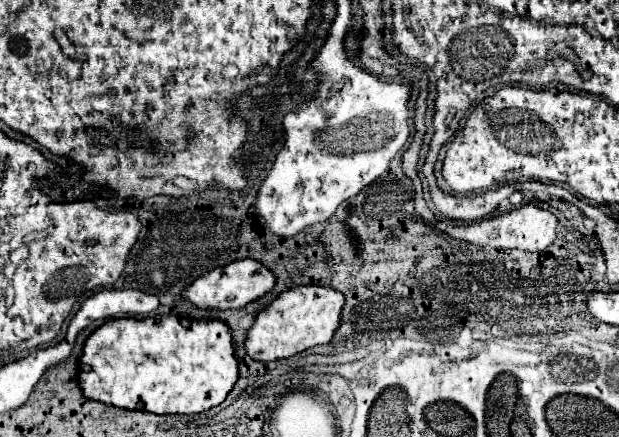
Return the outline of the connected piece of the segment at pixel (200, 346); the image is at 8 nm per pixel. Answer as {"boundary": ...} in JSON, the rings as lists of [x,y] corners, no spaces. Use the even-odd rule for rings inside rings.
{"boundary":[[[182,316],[104,322],[84,344],[80,388],[86,398],[152,414],[198,414],[224,402],[240,376],[232,330],[222,320]]]}

